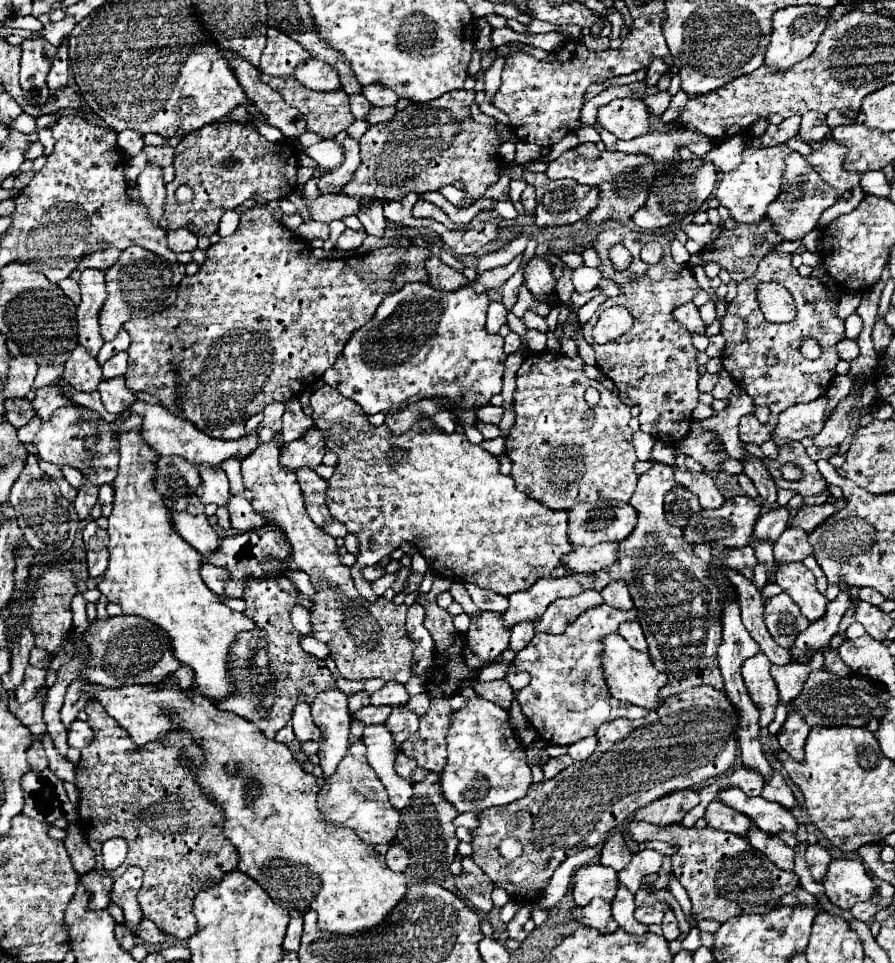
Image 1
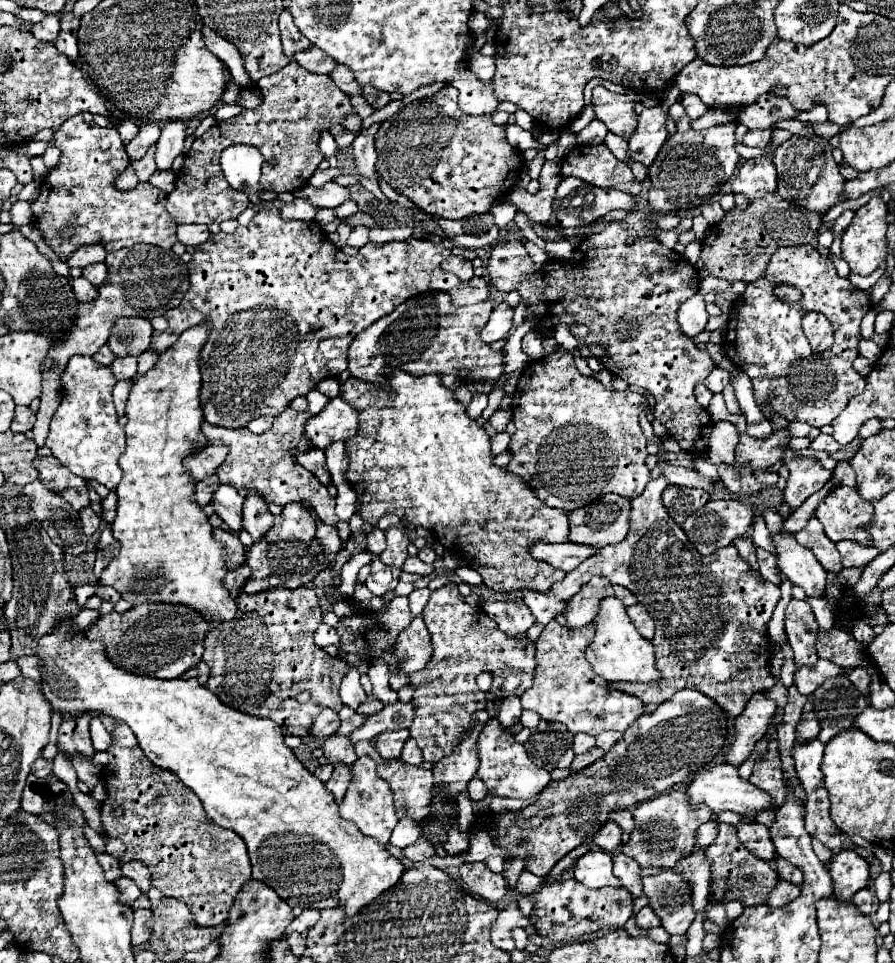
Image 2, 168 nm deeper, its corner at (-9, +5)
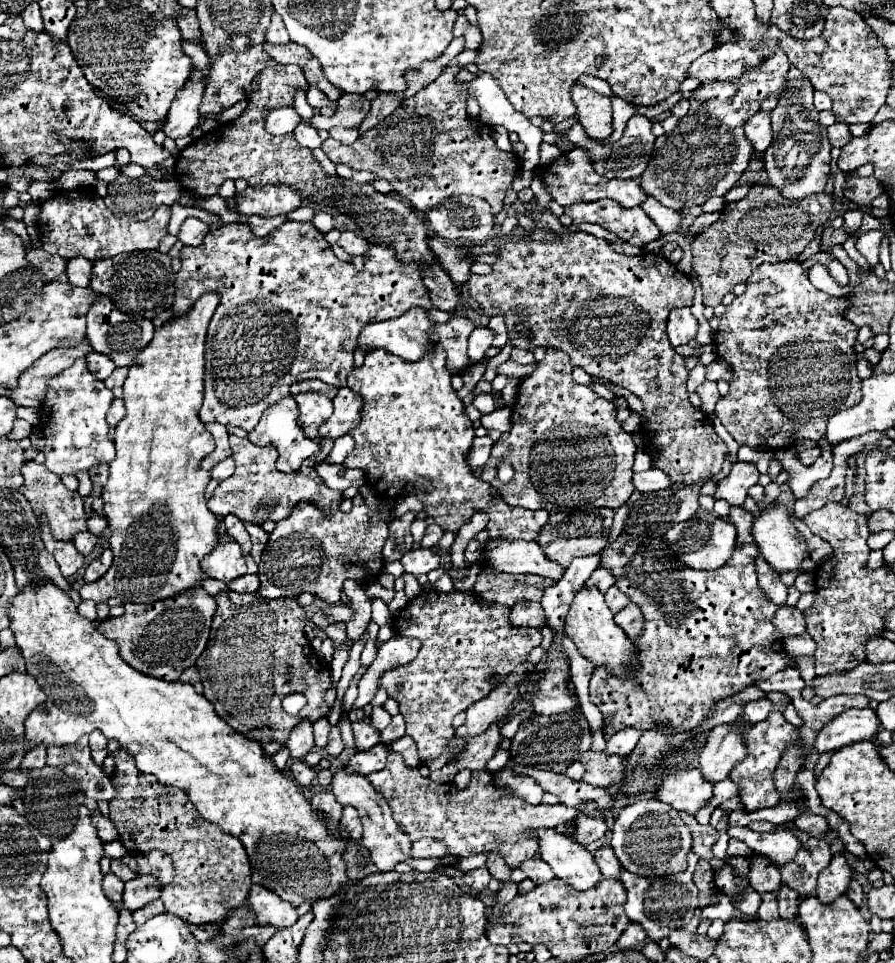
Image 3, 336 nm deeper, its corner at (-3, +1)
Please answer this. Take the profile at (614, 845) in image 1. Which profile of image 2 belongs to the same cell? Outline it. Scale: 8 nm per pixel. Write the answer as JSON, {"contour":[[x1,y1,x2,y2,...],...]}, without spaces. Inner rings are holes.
{"contour":[[607,821,605,825,603,825,603,829,595,835,595,845,599,845,603,851,607,851,607,853,615,853,615,851,619,851,619,847,621,847,621,835,623,835,623,831,619,829,619,825,615,825,613,821]]}

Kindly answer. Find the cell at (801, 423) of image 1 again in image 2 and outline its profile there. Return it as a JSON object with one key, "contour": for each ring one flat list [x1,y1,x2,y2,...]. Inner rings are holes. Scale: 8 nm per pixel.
{"contour":[[787,427,775,429,769,437,749,437,741,435,737,449,735,449,735,461,737,465,749,463,751,469,767,469,769,465,783,461,783,453,787,453,791,433]]}

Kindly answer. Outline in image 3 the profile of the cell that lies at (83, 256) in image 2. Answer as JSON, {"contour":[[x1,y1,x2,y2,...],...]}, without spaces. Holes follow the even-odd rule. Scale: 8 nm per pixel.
{"contour":[[41,247,27,251,27,261,41,271,43,281,53,281,53,279,57,279,57,275,65,273,65,263,67,263,67,259,51,255,51,253,43,251]]}

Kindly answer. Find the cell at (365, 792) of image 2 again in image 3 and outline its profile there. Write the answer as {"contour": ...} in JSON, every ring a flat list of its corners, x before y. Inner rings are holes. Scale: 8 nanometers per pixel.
{"contour":[[343,807,343,815,341,815,341,835,349,837,349,839,361,839,361,819,357,815,357,809,353,807]]}

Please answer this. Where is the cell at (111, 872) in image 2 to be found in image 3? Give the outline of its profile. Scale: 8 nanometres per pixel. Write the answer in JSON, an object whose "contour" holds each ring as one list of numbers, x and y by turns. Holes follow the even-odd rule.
{"contour":[[113,873,105,875,105,879,103,879,103,891,109,897,109,901,113,901,113,905,117,905,117,907,121,907,123,887,125,887,125,883,119,881,119,877,115,877]]}

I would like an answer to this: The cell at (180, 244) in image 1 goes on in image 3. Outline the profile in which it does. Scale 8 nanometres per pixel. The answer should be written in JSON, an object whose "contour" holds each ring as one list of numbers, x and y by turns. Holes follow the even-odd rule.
{"contour":[[185,219,177,239,183,245,201,245,201,241,207,233,209,233,209,225,203,223,201,219]]}

